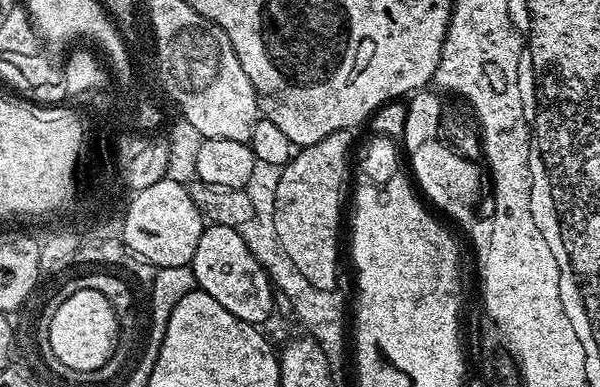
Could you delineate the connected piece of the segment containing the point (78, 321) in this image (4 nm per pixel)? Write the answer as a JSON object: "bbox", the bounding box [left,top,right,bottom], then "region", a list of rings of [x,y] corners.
{"bbox":[52,289,120,370],"region":[[[83,289],[73,293],[72,297],[64,301],[56,310],[56,317],[52,320],[53,352],[72,370],[100,370],[111,362],[116,354],[120,340],[118,322],[120,316],[113,311],[108,298],[102,293],[94,289]]]}

